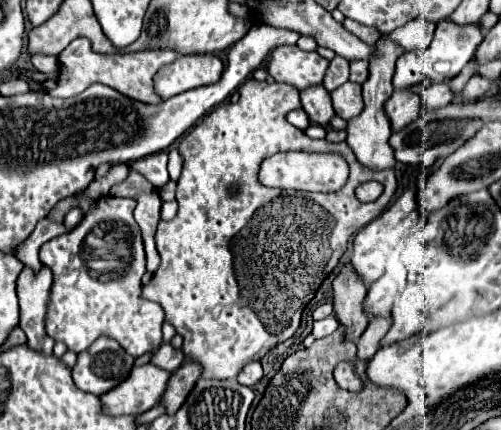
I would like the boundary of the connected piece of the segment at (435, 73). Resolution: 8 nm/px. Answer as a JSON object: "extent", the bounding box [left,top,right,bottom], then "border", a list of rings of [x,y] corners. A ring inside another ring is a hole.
{"extent":[393,20,483,90],"border":[[[443,20],[437,24],[433,42],[429,48],[425,50],[415,50],[409,54],[403,54],[397,60],[397,68],[395,68],[395,76],[393,76],[393,88],[403,90],[403,88],[411,88],[415,84],[439,84],[439,82],[447,82],[451,78],[455,78],[465,64],[473,58],[473,52],[477,50],[477,46],[483,40],[483,32],[479,26],[457,26],[451,24],[449,20]]]}

